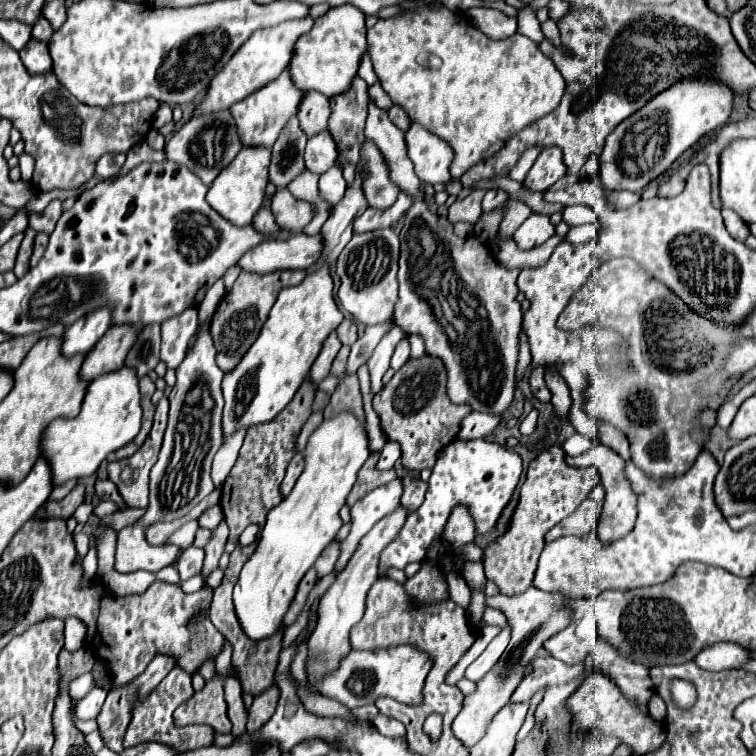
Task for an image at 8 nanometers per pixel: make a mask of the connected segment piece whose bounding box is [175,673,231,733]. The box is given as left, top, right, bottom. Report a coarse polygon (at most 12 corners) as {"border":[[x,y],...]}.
{"border":[[215,673],[201,691],[177,707],[175,725],[203,723],[231,733],[223,691]]}

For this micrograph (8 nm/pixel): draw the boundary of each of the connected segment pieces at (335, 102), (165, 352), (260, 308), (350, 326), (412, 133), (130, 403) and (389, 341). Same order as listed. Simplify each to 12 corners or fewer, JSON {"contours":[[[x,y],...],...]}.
{"contours":[[[367,83],[331,99],[329,131],[337,165],[359,161],[367,117]],[[197,309],[161,323],[161,361],[175,369],[199,327]],[[305,271],[241,273],[211,335],[231,371],[257,339],[283,287]],[[343,319],[337,335],[343,345],[357,341],[357,325],[353,319]],[[411,125],[407,155],[421,181],[451,179],[453,149],[441,137]],[[135,369],[89,383],[41,437],[53,487],[91,477],[141,429]],[[393,327],[367,361],[371,395],[383,387],[395,345],[405,333]]]}

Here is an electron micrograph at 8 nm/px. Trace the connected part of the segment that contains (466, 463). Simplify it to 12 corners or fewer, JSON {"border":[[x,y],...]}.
{"border":[[455,439],[423,505],[383,549],[379,575],[423,561],[451,509],[487,533],[521,477],[521,457]]}

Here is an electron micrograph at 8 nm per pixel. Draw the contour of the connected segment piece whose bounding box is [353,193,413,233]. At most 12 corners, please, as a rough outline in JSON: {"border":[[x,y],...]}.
{"border":[[399,193],[387,209],[367,207],[355,219],[353,231],[391,227],[407,215],[413,197]]}

